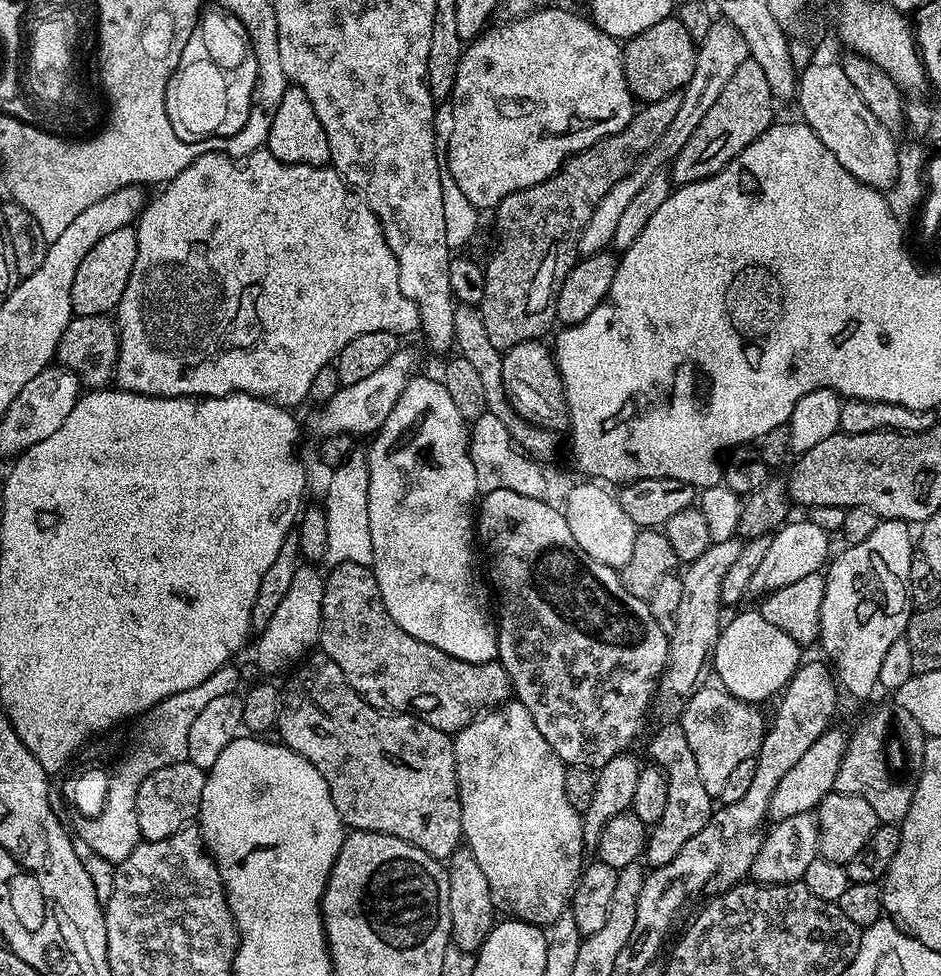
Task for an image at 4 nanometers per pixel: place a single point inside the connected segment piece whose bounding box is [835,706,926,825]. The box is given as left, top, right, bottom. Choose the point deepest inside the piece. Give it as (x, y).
(864, 773)

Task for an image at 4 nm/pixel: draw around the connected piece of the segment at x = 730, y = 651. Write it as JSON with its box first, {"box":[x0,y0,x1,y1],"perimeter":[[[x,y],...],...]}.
{"box":[714,611,802,704],"perimeter":[[[759,611],[740,612],[732,621],[723,625],[714,649],[714,668],[720,675],[724,691],[751,704],[774,695],[787,687],[799,668],[802,657],[798,645],[785,631],[779,630],[760,615]]]}

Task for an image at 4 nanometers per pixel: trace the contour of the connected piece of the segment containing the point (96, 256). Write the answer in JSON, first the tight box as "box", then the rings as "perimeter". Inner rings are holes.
{"box":[72,227,138,316],"perimeter":[[[135,227],[114,230],[82,258],[82,266],[78,266],[78,274],[74,274],[72,287],[72,310],[77,316],[102,316],[115,313],[118,302],[122,298],[122,290],[126,290],[126,282],[130,282],[130,270],[134,270],[134,254],[138,254],[138,238]]]}

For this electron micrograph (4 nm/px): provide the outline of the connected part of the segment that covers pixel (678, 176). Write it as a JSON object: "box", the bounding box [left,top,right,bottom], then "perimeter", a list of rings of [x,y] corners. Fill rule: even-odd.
{"box":[670,59,774,185],"perimeter":[[[746,59],[738,70],[730,77],[730,82],[722,86],[722,94],[718,94],[718,102],[706,110],[706,118],[698,122],[694,134],[686,146],[676,155],[670,164],[670,179],[673,185],[693,184],[699,180],[709,180],[716,172],[722,171],[750,142],[754,142],[772,127],[774,101],[770,94],[770,82],[766,82],[766,73],[758,62]]]}

